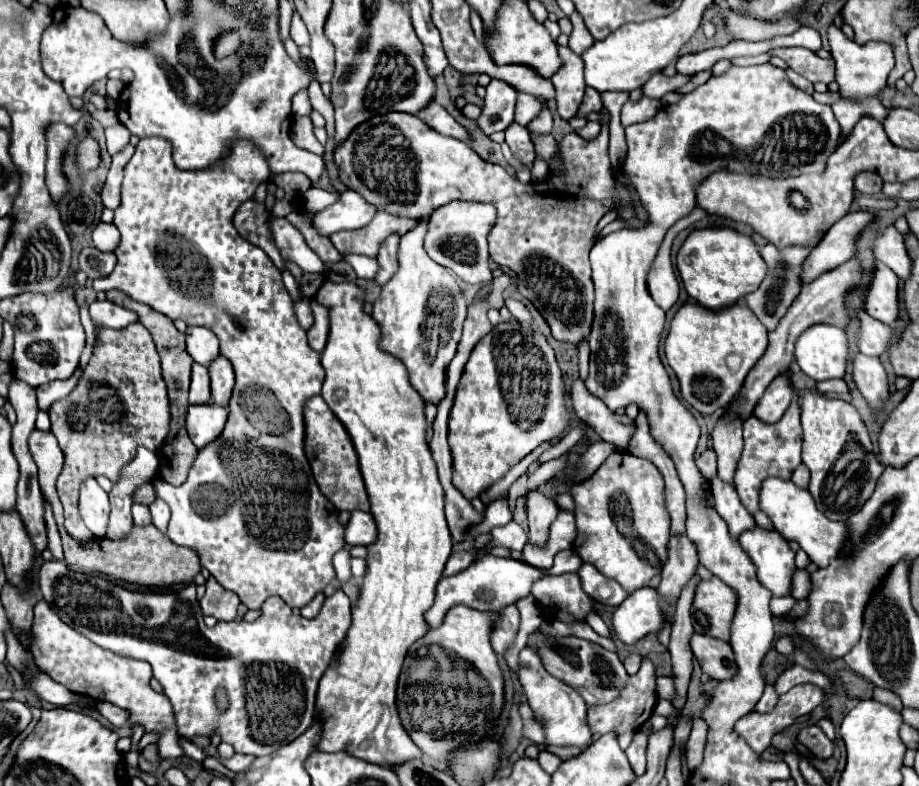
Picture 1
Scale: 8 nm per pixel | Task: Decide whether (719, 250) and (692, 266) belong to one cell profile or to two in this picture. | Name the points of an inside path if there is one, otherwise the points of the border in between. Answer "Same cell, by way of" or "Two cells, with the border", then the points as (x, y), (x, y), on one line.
Same cell, by way of (706, 258)

